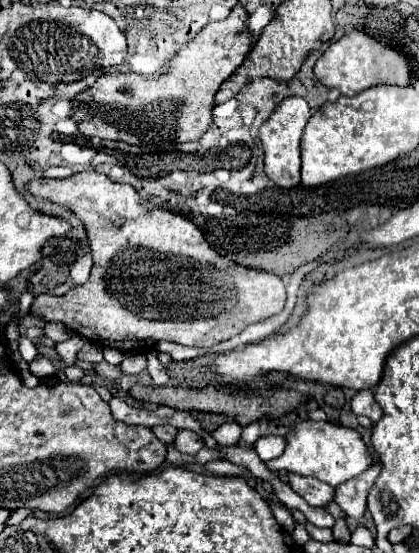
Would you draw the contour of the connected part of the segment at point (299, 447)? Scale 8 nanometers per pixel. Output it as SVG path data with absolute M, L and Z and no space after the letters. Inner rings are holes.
M301 421L295 425L293 433L289 433L285 439L287 439L285 453L267 463L271 471L289 471L303 477L315 477L319 481L329 483L331 487L337 487L357 477L359 473L367 471L373 463L373 457L367 445L363 443L361 435L355 429L343 425L333 425L325 421Z

